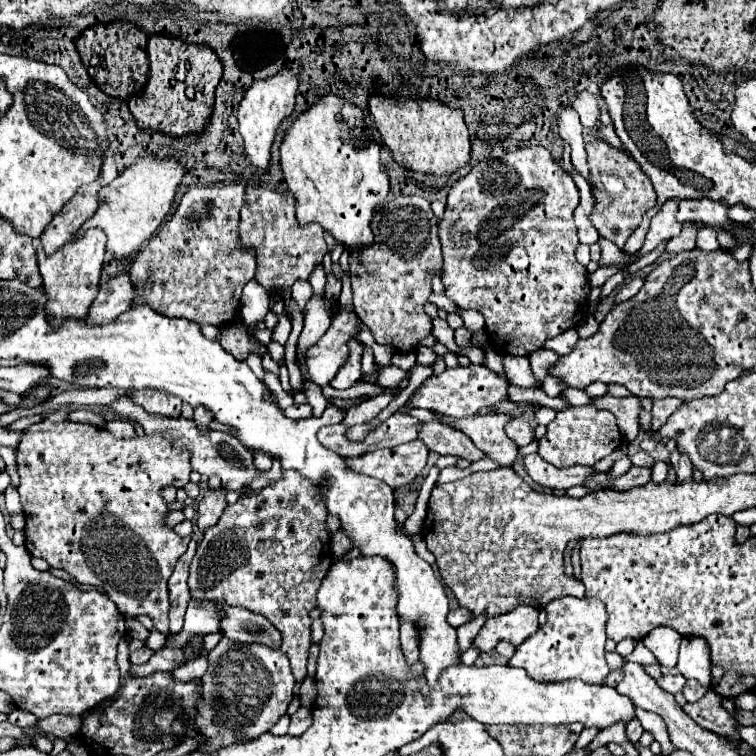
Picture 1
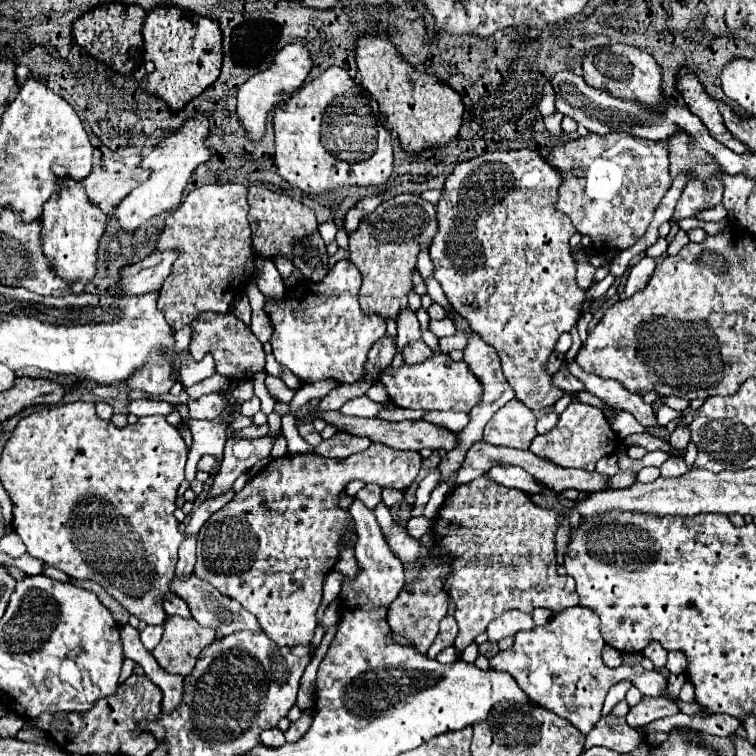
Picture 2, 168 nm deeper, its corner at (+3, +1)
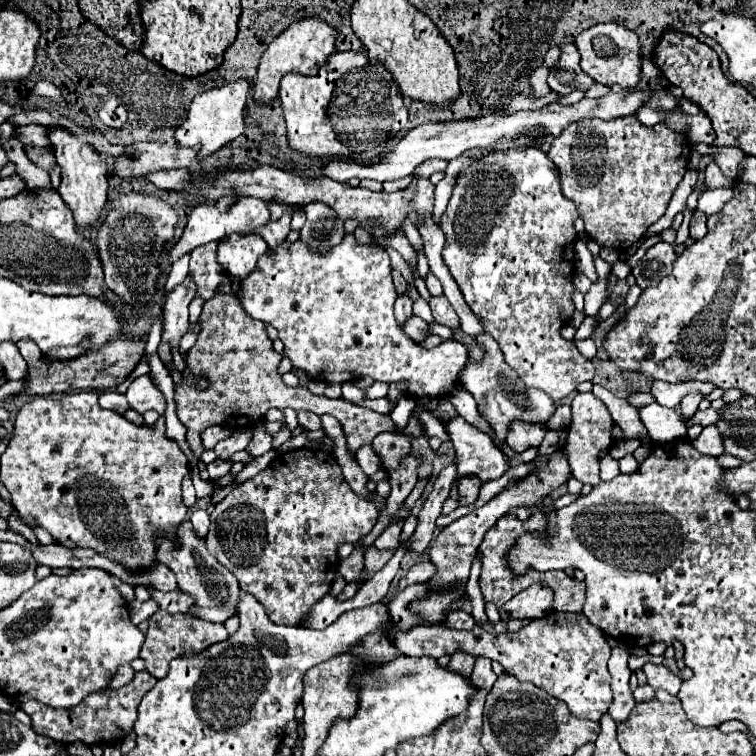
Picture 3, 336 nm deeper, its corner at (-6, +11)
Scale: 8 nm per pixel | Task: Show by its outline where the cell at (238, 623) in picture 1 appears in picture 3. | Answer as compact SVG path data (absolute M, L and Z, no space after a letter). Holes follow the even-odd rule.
M189 521L181 523L181 529L177 529L177 539L181 543L179 549L175 549L169 541L161 541L161 549L157 549L157 559L175 573L179 589L189 593L199 607L225 607L237 611L241 599L241 587L237 585L237 579L217 563L217 559L205 549L203 541L197 541L197 535L193 533Z

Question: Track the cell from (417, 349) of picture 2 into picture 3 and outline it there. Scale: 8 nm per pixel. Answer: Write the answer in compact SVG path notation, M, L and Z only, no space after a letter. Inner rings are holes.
M415 315L411 317L411 321L407 321L407 323L403 325L403 331L405 331L405 335L411 337L415 343L421 343L421 341L425 341L425 339L431 335L427 323L425 323L423 319L415 317Z

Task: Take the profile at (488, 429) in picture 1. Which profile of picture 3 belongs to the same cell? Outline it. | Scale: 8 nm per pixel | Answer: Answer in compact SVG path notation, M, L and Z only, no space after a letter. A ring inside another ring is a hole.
M381 397L381 399L369 399L369 401L365 401L367 405L365 407L369 407L369 409L373 409L373 411L379 411L379 413L391 413L393 409L395 409L395 405L393 405L393 401L391 399L387 399L387 397Z

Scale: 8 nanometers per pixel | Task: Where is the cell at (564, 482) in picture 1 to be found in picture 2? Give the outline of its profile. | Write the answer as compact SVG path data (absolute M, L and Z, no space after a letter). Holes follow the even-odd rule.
M496 465L490 467L488 471L488 479L492 479L494 483L500 483L504 487L516 487L524 493L540 493L544 487L538 485L532 475L528 475L524 469L514 467L514 465Z

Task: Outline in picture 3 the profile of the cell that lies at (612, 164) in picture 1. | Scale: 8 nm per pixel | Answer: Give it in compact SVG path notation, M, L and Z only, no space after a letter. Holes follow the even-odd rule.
M627 115L617 121L569 125L553 139L547 155L559 169L563 195L577 205L589 239L601 247L625 251L665 213L673 191L685 175L685 147L689 155L689 141L667 125L645 127L633 115Z

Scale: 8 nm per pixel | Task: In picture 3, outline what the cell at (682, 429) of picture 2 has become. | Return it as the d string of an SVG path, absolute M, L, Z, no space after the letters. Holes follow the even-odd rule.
M689 393L689 395L685 395L685 397L681 399L681 405L679 405L681 415L683 415L685 419L691 419L691 417L695 415L697 405L701 403L701 399L703 399L703 395L701 395L701 393Z

